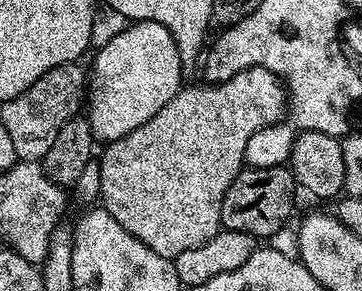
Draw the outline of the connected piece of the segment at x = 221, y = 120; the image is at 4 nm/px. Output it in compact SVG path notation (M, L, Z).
M263 67L241 71L217 85L201 86L183 86L150 120L126 136L107 142L106 152L97 160L101 206L112 213L132 237L144 241L152 253L160 253L160 257L171 261L184 253L184 249L196 249L196 245L204 245L204 241L223 230L224 193L244 169L252 133L283 122L288 111L286 84L276 73Z

